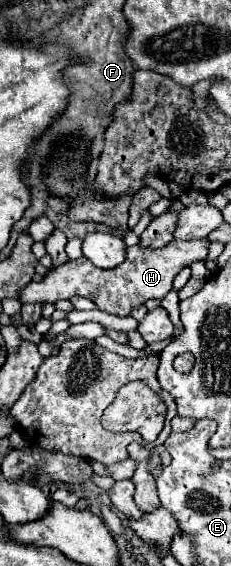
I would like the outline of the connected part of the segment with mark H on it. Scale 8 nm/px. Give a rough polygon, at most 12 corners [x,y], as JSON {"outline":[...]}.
{"outline":[[205,239],[127,249],[111,271],[79,257],[29,283],[21,303],[81,295],[125,317],[163,299]]}

